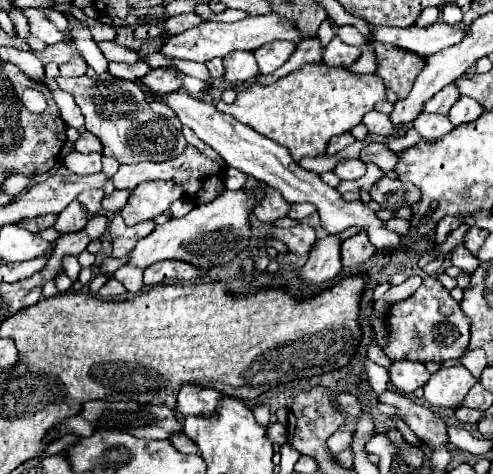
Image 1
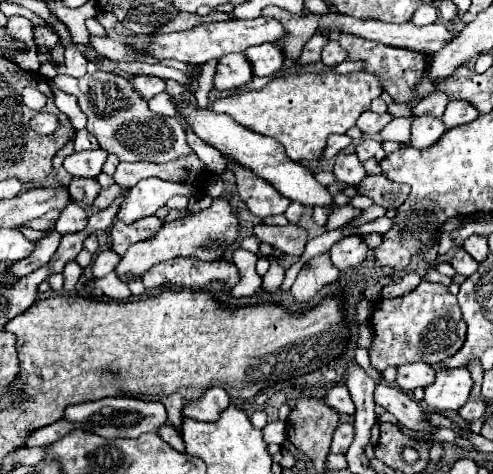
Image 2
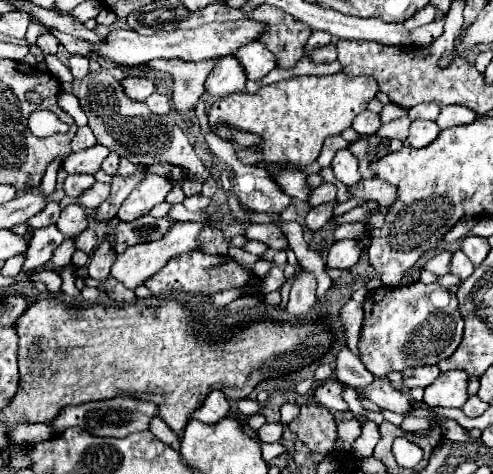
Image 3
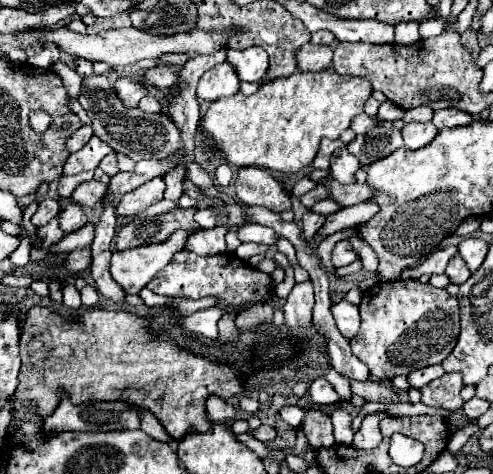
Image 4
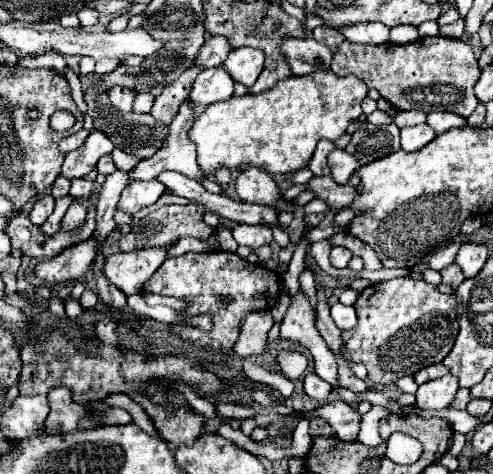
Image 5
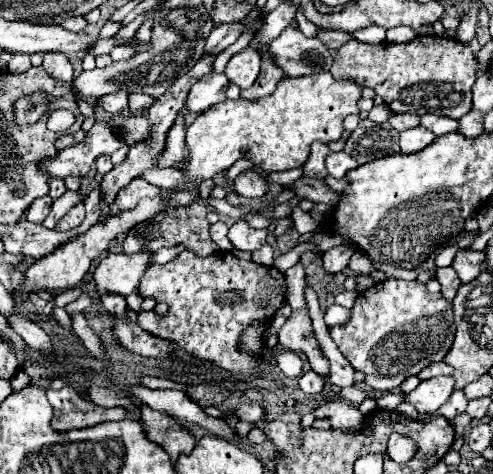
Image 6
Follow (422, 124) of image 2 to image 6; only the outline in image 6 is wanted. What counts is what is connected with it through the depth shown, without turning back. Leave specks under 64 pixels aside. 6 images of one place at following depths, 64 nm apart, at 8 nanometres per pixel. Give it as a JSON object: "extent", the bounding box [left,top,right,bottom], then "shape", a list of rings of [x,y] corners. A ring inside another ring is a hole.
{"extent":[400,126,436,154],"shape":[[[416,126],[416,128],[410,128],[410,130],[404,130],[400,132],[400,150],[404,154],[414,154],[414,152],[420,152],[422,148],[426,148],[436,136],[422,128],[422,126]]]}

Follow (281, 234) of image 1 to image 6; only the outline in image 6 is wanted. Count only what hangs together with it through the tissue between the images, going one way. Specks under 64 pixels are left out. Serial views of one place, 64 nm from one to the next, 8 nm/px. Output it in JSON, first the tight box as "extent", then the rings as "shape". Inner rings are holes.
{"extent":[228,220,268,252],"shape":[[[238,220],[236,224],[232,224],[228,232],[228,238],[234,244],[234,248],[248,250],[248,252],[254,252],[262,244],[266,244],[266,236],[268,230],[254,230],[246,220]]]}

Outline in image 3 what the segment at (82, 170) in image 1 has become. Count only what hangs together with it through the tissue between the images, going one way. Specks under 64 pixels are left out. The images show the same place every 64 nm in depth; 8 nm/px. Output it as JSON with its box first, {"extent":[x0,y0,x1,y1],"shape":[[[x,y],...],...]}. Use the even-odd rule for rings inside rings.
{"extent":[62,144,110,174],"shape":[[[96,144],[94,148],[88,148],[84,152],[72,152],[68,158],[64,158],[62,168],[68,174],[96,174],[102,166],[102,160],[110,154],[108,148]]]}

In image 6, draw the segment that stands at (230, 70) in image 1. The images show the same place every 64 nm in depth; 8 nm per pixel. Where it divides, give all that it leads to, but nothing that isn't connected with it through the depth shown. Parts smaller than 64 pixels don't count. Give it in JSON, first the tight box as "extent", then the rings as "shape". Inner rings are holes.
{"extent":[186,72,230,112],"shape":[[[210,72],[206,76],[202,76],[190,90],[188,94],[188,102],[186,108],[190,112],[206,112],[208,108],[212,108],[214,104],[222,102],[226,98],[226,88],[230,86],[230,80],[224,74],[216,74]]]}

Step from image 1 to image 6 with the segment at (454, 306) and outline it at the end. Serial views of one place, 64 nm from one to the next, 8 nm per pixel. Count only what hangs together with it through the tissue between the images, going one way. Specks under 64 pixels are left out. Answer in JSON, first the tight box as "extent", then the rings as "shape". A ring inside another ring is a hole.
{"extent":[330,278,454,392],"shape":[[[398,278],[364,290],[352,308],[352,320],[346,326],[330,328],[338,350],[350,360],[354,370],[366,374],[364,384],[378,392],[390,392],[408,376],[418,374],[432,362],[440,362],[452,348],[454,334],[452,302],[442,294],[430,294],[422,282]]]}

